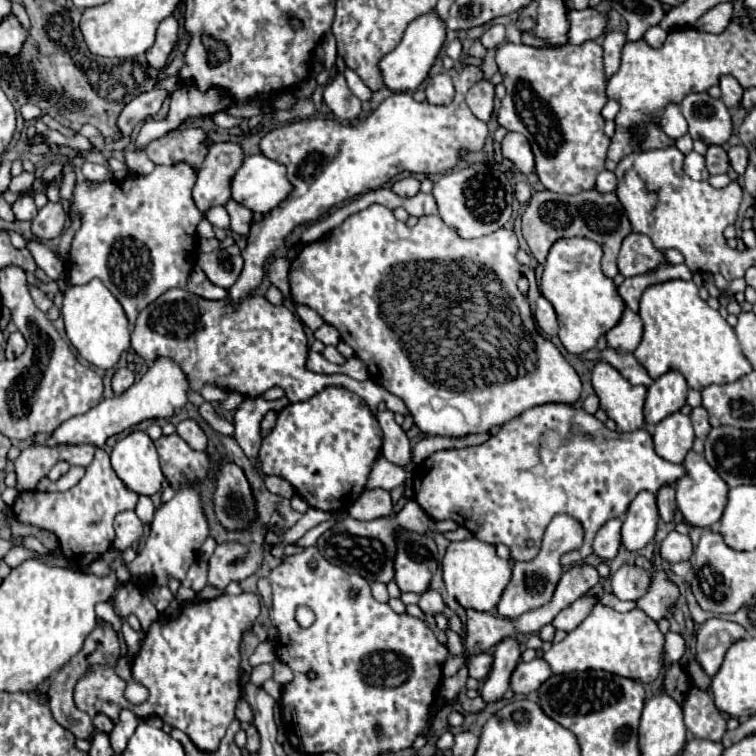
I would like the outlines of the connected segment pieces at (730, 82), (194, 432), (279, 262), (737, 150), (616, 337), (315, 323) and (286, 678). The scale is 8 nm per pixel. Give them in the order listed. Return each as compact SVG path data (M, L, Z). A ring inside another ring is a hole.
M721 76L719 78L719 88L721 88L721 100L727 108L737 108L743 96L741 84L733 76Z
M183 420L177 424L177 434L193 448L193 450L205 450L207 446L207 436L199 428L195 420Z
M275 258L275 260L269 264L269 270L267 270L269 280L271 280L271 282L289 298L287 274L289 274L289 262L287 262L285 258Z
M729 146L727 148L727 156L729 156L729 162L731 162L733 170L739 176L743 176L745 168L747 168L747 150L743 146Z
M625 308L621 320L617 326L613 326L607 332L607 344L609 348L615 348L619 352L633 352L643 336L643 324L641 316L629 308Z
M295 306L295 312L297 312L297 316L301 318L301 322L303 322L307 328L317 330L317 328L323 326L321 316L319 316L317 312L313 312L311 308L307 308L307 306Z
M277 659L272 663L272 666L274 670L273 679L277 683L285 685L292 680L292 672L290 670L285 669L285 663Z

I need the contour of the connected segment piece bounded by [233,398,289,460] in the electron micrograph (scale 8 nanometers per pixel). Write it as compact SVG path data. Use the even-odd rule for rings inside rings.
M247 398L237 414L235 414L235 440L241 446L241 450L245 452L245 456L249 460L255 460L255 456L259 454L261 448L261 418L265 416L265 412L269 410L281 410L289 404L287 398L281 398L279 402L267 402L261 398Z

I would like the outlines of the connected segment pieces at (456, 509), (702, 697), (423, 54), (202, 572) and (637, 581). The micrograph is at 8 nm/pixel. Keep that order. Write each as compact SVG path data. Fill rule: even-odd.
M543 404L505 422L501 430L481 446L431 454L413 474L413 500L417 500L429 518L437 522L453 520L459 526L465 526L481 542L505 544L511 550L511 560L533 560L539 554L547 524L555 514L565 512L577 518L585 528L583 546L561 556L563 566L573 566L593 554L591 544L597 530L609 518L623 516L639 492L657 492L661 486L675 484L683 474L685 468L681 464L657 456L653 438L647 430L613 432L579 404ZM527 540L533 540L531 548L525 546Z
M691 688L685 706L685 726L703 740L711 740L711 742L721 742L723 734L727 732L727 720L725 716L715 708L713 698L699 690L699 688Z
M431 10L431 12L427 12L427 14L419 16L419 18L415 18L407 26L401 44L379 62L385 86L389 90L401 90L401 92L409 90L409 92L415 92L419 88L419 84L429 76L429 70L435 64L435 58L437 58L439 50L443 48L445 38L447 38L445 20L435 10Z
M199 560L189 568L189 572L187 572L185 580L183 580L183 586L193 588L195 592L199 592L205 584L207 584L207 562Z
M625 564L611 576L611 586L619 600L639 600L649 588L649 572Z

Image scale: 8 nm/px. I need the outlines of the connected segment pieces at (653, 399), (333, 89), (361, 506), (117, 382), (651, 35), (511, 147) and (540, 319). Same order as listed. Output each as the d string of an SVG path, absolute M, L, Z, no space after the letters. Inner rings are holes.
M675 370L657 378L647 390L645 422L657 424L665 416L679 412L679 408L685 404L687 390L689 390L689 386L687 386L683 374L679 374Z
M337 74L325 86L325 104L333 110L333 114L341 120L357 120L361 116L361 100L353 96L345 84L345 78Z
M365 490L349 508L355 520L375 520L389 516L393 512L393 502L387 490Z
M119 368L119 370L115 372L115 376L113 376L111 386L113 386L113 392L115 392L115 394L121 394L121 392L125 392L133 382L135 382L135 374L133 374L129 368Z
M653 26L653 28L649 28L649 30L645 32L645 42L647 42L649 46L653 46L653 48L659 48L665 38L667 38L667 32L665 32L663 28L659 28L659 26Z
M507 132L507 136L501 142L501 154L503 158L511 160L513 166L523 174L529 174L535 170L535 160L533 160L529 142L519 132Z
M543 296L535 302L535 320L537 320L537 324L541 326L541 330L543 330L545 334L549 334L549 336L557 336L559 326L557 326L555 310L553 310L551 302L545 300Z

